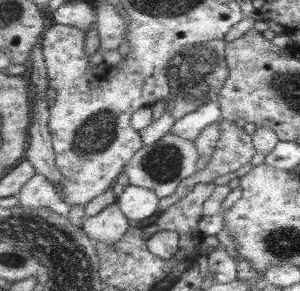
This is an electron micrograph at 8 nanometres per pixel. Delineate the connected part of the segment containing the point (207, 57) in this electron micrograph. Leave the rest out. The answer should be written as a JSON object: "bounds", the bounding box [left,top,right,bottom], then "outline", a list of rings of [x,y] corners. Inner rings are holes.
{"bounds":[171,17,257,121],"outline":[[[247,17],[238,23],[233,30],[227,34],[225,40],[209,40],[208,42],[191,47],[189,51],[185,51],[185,61],[179,68],[180,71],[180,87],[177,94],[173,95],[171,105],[174,107],[172,114],[176,121],[183,119],[190,113],[196,113],[203,105],[215,101],[221,95],[229,76],[231,69],[229,61],[227,61],[227,48],[232,41],[245,37],[251,30],[255,29],[257,20]]]}

